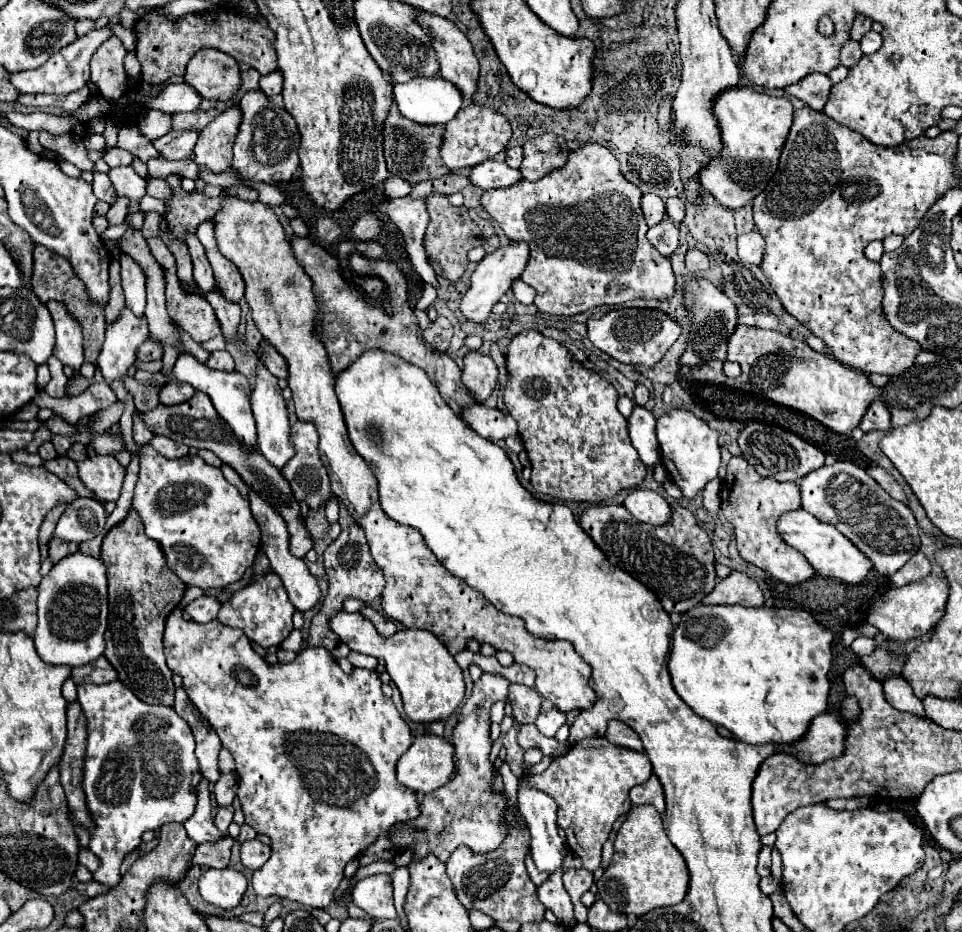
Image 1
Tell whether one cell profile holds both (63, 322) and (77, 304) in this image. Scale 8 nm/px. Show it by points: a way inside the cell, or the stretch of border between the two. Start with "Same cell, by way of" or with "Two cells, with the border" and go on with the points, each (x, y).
Two cells, with the border (46, 305), (53, 301), (62, 303), (67, 308), (68, 314), (71, 314), (72, 318), (78, 321), (82, 329), (85, 361)

